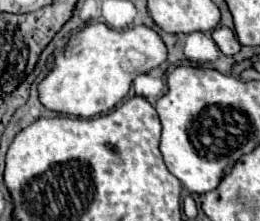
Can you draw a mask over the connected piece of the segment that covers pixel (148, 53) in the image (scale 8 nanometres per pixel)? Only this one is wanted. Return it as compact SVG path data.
M89 23L71 35L67 47L55 55L51 71L37 85L39 101L57 113L73 117L93 117L113 109L131 89L137 75L161 65L167 57L161 37L145 27L115 31L103 23Z

